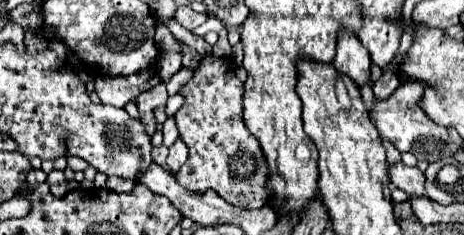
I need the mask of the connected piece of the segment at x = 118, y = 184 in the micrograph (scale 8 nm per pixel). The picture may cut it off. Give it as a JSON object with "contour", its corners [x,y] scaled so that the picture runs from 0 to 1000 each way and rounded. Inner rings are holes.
{"contour":[[[239,749],[233,762],[231,800],[250,821],[278,821],[293,787],[291,766],[265,762],[252,749]]]}

